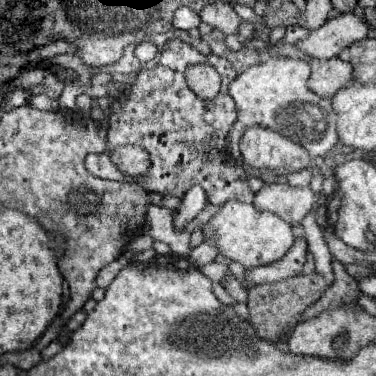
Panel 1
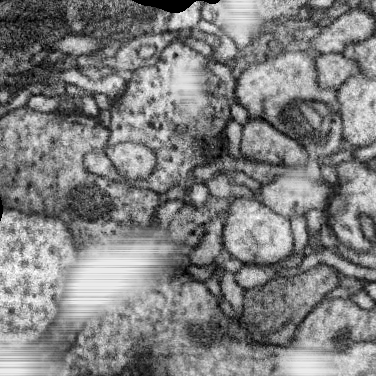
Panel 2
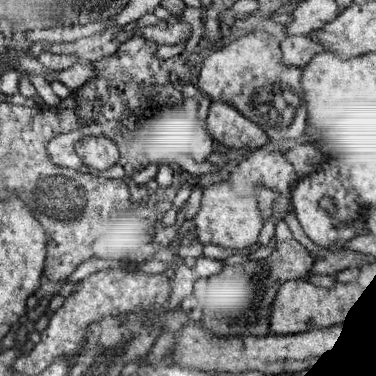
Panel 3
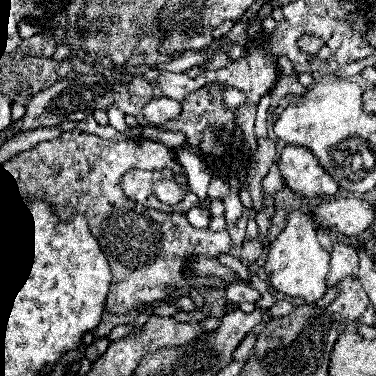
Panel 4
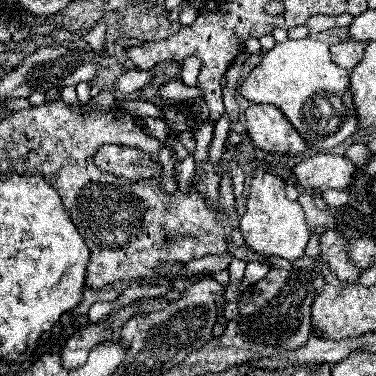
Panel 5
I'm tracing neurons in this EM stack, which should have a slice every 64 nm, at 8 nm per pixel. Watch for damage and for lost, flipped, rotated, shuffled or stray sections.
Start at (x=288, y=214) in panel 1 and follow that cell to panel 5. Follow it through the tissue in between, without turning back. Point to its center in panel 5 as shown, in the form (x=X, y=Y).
(x=321, y=172)

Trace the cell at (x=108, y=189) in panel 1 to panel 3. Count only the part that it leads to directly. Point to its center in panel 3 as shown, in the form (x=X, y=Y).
(x=2, y=151)

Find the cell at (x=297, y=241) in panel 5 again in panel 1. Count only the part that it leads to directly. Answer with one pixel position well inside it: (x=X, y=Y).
(x=242, y=233)

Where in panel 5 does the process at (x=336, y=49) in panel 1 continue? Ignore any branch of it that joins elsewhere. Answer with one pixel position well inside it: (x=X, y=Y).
(x=375, y=24)

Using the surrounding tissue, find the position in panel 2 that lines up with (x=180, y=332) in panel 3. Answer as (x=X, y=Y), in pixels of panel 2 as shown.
(x=213, y=343)

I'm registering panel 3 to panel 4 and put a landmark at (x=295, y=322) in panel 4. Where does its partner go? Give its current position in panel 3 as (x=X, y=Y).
(x=238, y=272)

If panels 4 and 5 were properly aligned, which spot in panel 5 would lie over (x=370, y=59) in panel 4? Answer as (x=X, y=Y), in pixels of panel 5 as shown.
(x=330, y=17)

